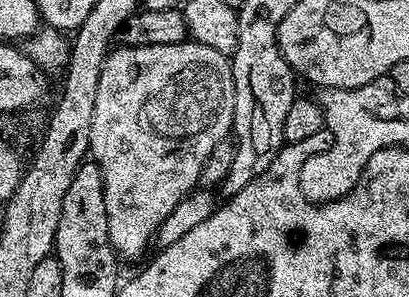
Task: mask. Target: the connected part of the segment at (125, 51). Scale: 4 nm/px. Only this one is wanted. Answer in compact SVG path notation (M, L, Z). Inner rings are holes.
M185 41L174 45L138 45L137 47L117 46L109 50L102 77L98 77L98 97L94 101L94 121L90 121L90 152L91 162L100 166L102 185L106 197L106 225L110 225L110 241L121 260L136 259L148 246L153 246L156 232L160 230L162 221L174 213L174 205L178 205L199 184L202 165L206 157L210 157L210 149L218 145L218 141L229 138L234 117L234 77L229 56L218 53L206 45L195 41Z

